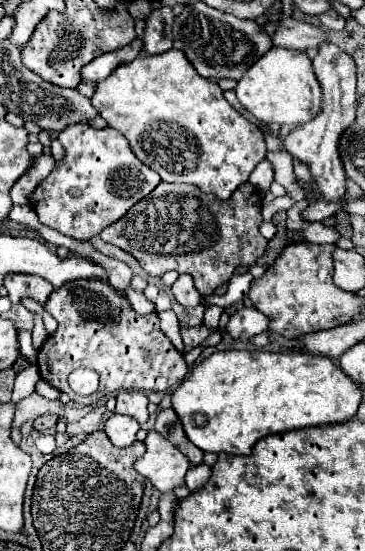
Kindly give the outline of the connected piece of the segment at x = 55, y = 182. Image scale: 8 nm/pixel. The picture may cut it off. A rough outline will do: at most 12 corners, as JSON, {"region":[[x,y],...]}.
{"region":[[116,129],[58,133],[42,225],[92,239],[160,177]]}

